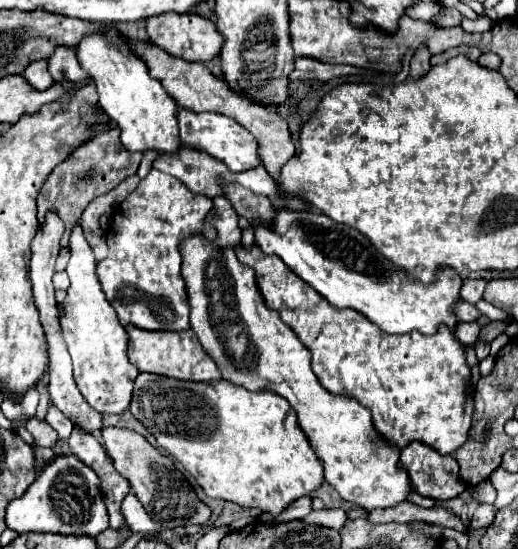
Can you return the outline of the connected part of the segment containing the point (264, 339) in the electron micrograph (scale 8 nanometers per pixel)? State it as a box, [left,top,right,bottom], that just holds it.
[181,195,411,511]

